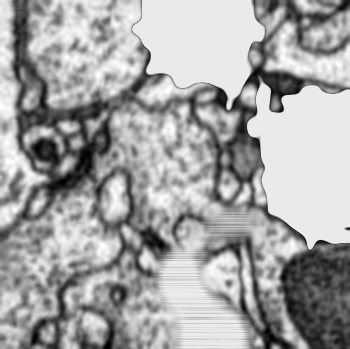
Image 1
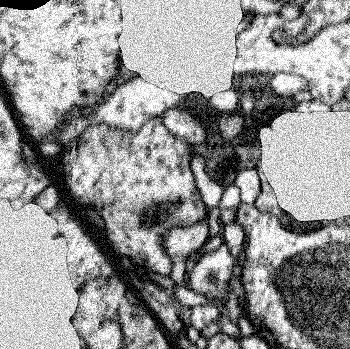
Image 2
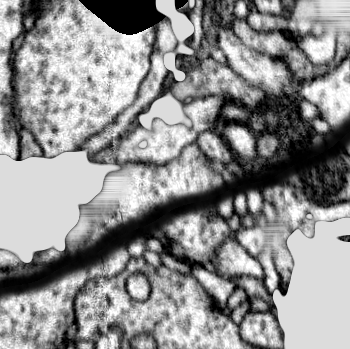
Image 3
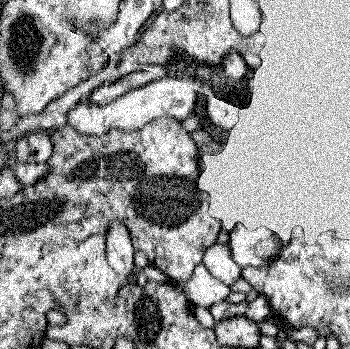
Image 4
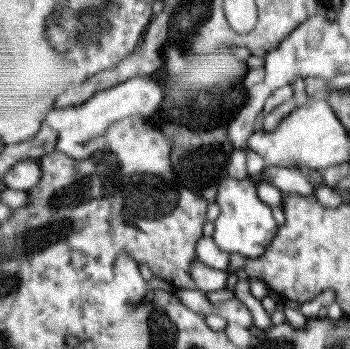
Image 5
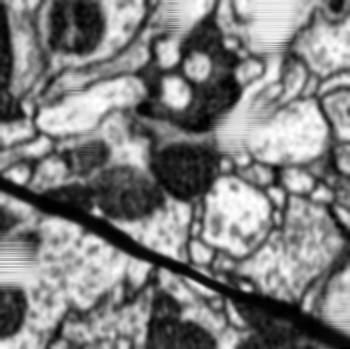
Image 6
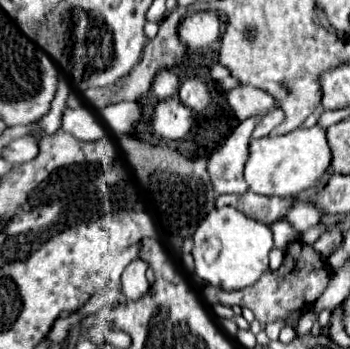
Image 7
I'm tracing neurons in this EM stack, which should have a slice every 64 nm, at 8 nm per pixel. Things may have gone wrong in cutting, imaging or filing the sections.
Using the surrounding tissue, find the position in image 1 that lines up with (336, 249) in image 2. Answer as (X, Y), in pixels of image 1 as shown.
(348, 255)

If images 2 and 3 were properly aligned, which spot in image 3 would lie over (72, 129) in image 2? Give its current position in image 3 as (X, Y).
(109, 157)

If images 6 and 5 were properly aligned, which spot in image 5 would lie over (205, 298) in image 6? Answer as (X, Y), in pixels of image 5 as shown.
(201, 316)

